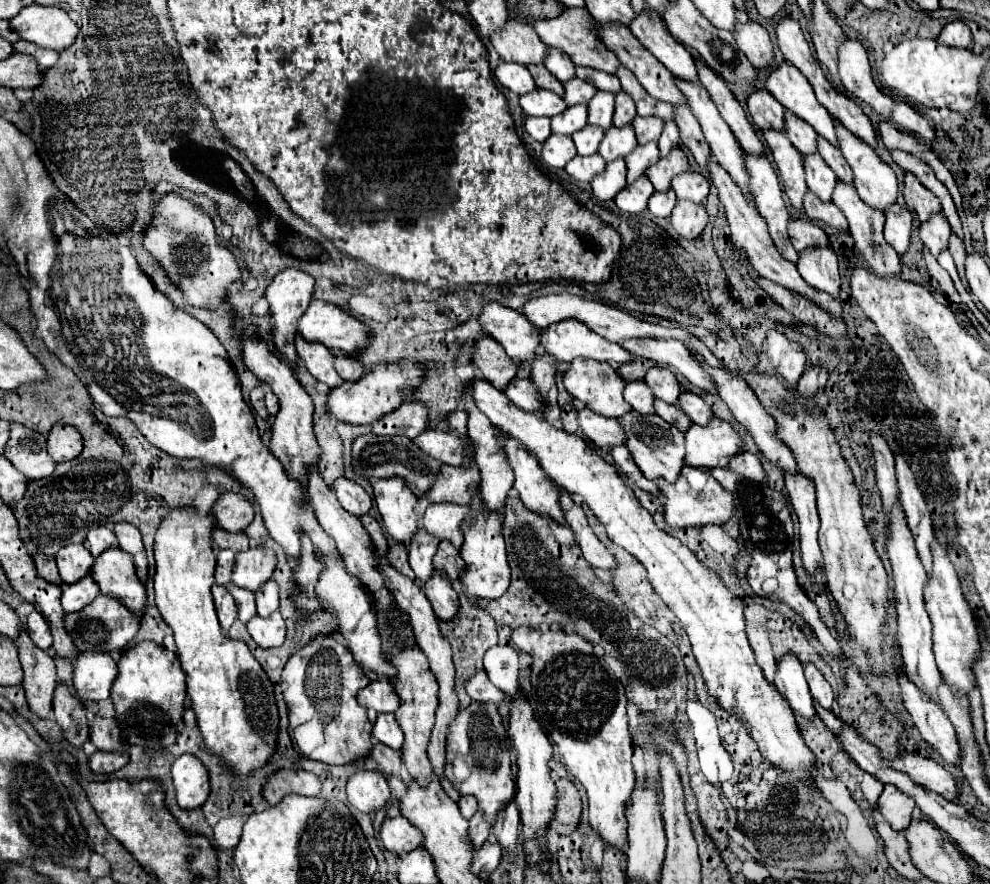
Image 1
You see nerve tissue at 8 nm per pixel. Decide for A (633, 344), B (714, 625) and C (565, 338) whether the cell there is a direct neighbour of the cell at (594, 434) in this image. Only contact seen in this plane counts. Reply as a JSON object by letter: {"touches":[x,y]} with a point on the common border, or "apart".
{"A":"apart","B":{"touches":[588,440]},"C":"apart"}

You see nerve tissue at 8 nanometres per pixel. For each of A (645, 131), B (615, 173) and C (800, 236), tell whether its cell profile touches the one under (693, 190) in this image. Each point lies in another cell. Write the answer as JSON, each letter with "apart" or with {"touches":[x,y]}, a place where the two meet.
{"A":"apart","B":"apart","C":"apart"}

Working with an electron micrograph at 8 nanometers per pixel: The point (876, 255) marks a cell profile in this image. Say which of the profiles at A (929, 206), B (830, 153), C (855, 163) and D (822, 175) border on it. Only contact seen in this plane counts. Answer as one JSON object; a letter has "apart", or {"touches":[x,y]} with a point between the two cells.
{"A":"apart","B":{"touches":[843,180]},"C":{"touches":[863,200]},"D":{"touches":[834,189]}}

